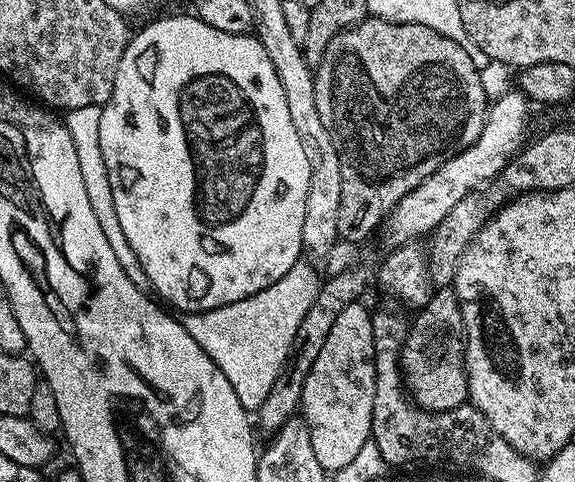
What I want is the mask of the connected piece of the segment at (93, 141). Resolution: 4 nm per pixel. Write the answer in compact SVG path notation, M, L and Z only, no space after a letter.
M81 106L70 109L66 113L65 123L73 138L73 146L77 149L77 162L81 162L81 182L85 182L85 191L89 197L89 203L93 206L93 214L97 214L97 222L101 222L101 231L105 234L105 239L109 241L109 246L113 250L113 255L117 257L117 263L121 265L121 270L129 274L129 282L133 282L139 288L148 287L145 278L145 270L141 270L141 262L137 262L137 253L133 251L133 246L129 246L125 234L121 230L121 221L117 218L117 206L113 206L113 190L109 186L109 170L105 170L105 158L101 154L101 114L100 106Z

